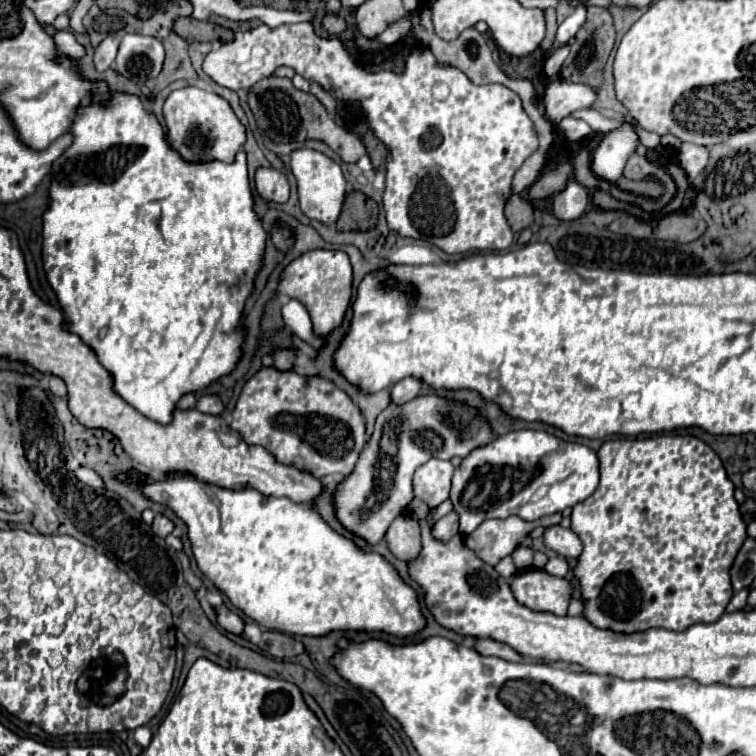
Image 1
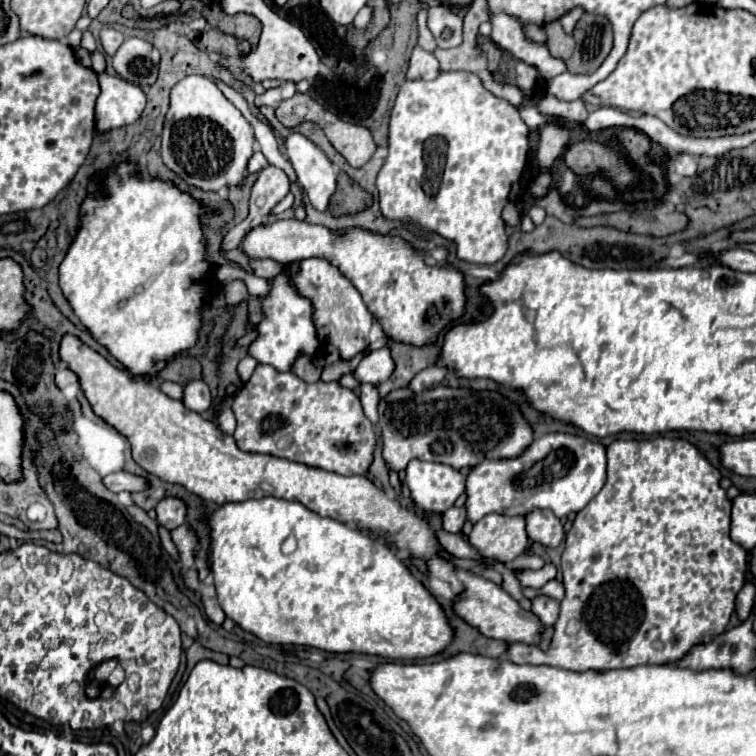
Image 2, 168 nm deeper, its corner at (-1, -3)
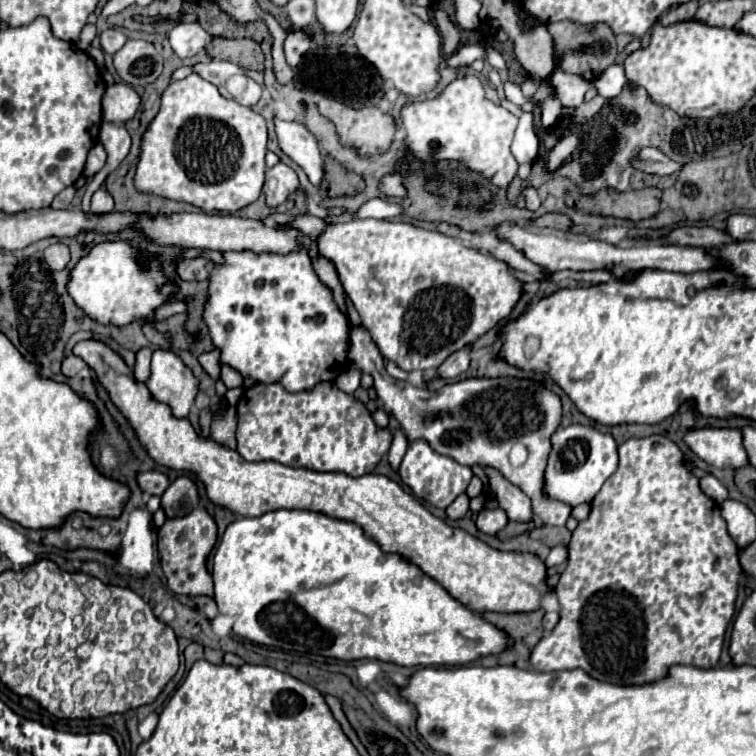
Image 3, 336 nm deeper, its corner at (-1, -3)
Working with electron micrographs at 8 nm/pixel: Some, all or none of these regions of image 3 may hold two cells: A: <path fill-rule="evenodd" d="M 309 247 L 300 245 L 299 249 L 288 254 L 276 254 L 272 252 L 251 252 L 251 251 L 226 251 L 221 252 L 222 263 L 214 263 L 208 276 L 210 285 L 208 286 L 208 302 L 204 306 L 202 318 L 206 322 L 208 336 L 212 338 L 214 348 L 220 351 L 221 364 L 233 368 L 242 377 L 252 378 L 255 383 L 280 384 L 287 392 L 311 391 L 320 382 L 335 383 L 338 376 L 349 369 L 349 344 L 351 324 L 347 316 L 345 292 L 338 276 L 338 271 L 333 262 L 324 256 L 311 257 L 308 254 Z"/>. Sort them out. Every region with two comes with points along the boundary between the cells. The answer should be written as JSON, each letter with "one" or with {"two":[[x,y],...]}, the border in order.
{"A":{"two":[[312,258],[311,264],[315,274],[329,289],[335,303],[345,312]]}}

